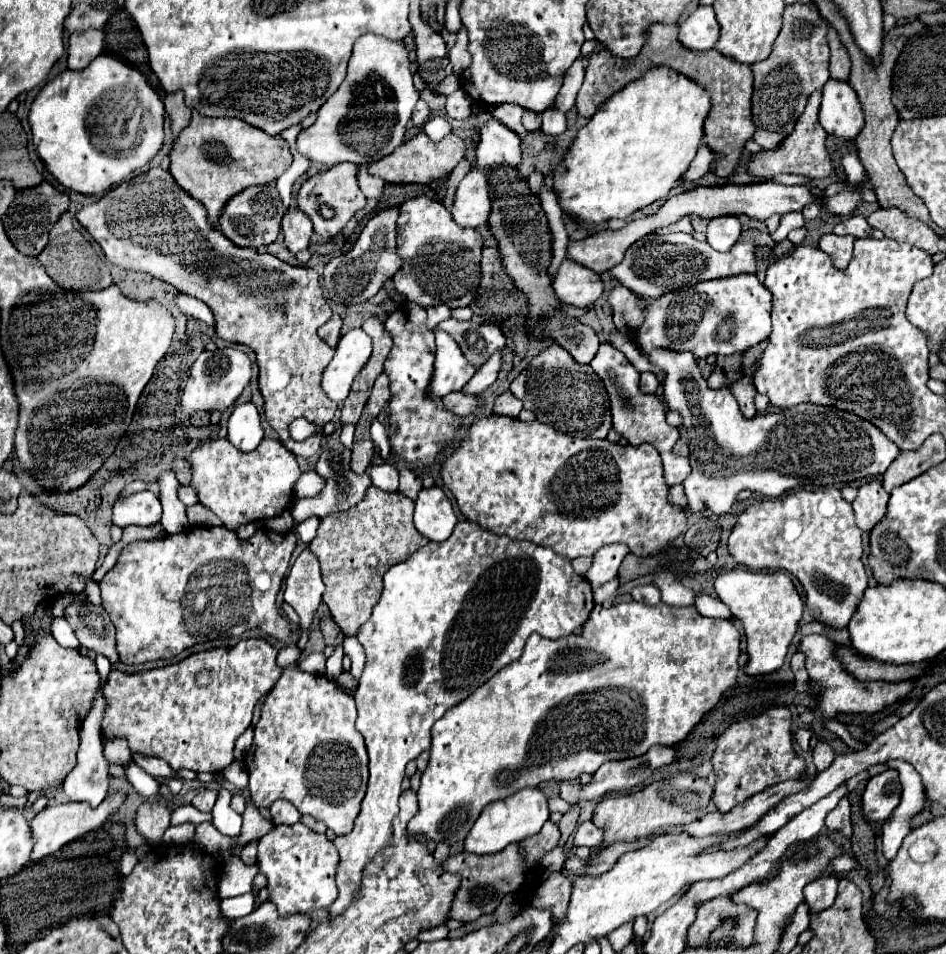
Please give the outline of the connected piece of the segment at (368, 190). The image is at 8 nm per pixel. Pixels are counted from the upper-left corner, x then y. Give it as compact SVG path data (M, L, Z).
M360 165L360 189L366 199L380 201L384 195L384 181L380 177L372 177L366 171L366 165Z

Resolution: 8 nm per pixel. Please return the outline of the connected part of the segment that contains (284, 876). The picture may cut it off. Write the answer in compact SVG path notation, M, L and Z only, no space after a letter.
M302 823L276 825L268 835L264 835L258 841L256 865L258 871L268 879L266 889L270 891L270 901L280 911L280 917L328 909L338 897L334 883L338 851L328 835L318 835Z

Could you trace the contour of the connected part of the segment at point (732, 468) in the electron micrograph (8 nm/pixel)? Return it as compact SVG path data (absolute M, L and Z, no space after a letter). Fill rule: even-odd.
M660 347L644 355L652 365L660 367L664 373L664 379L660 381L662 401L670 411L682 415L682 427L686 429L688 437L690 439L696 437L696 443L690 443L692 473L682 483L688 497L688 509L694 513L698 511L710 511L718 515L728 513L732 503L736 501L736 495L744 489L776 499L786 491L802 485L836 485L858 481L872 475L882 475L900 453L900 449L878 427L874 427L872 423L864 421L854 413L840 411L834 407L800 403L780 413L766 413L756 415L754 419L746 419L740 413L738 403L732 395L732 385L724 385L722 389L716 391L708 389L706 379L702 377L696 357L692 357L692 353L688 351L680 353Z

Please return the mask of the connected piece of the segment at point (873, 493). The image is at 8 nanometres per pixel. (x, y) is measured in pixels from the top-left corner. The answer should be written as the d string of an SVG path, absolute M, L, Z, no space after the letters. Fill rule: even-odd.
M868 481L858 489L858 495L852 503L854 507L854 515L856 515L856 525L862 531L870 531L882 517L886 511L886 503L888 503L890 495L884 491L882 481Z

